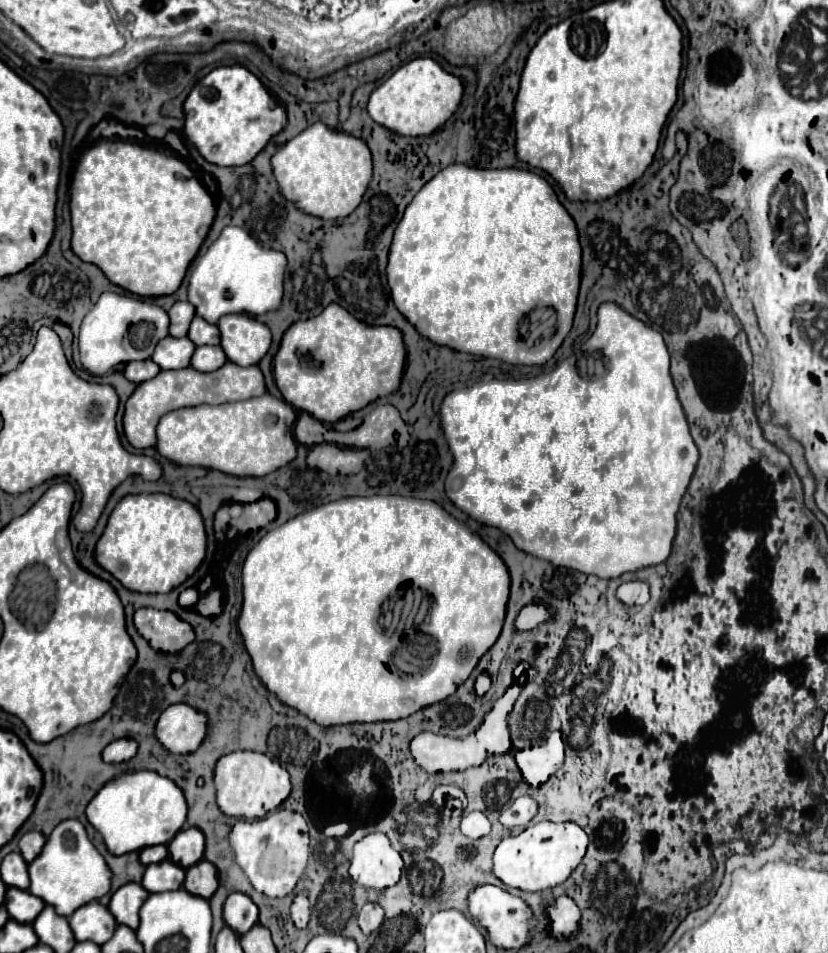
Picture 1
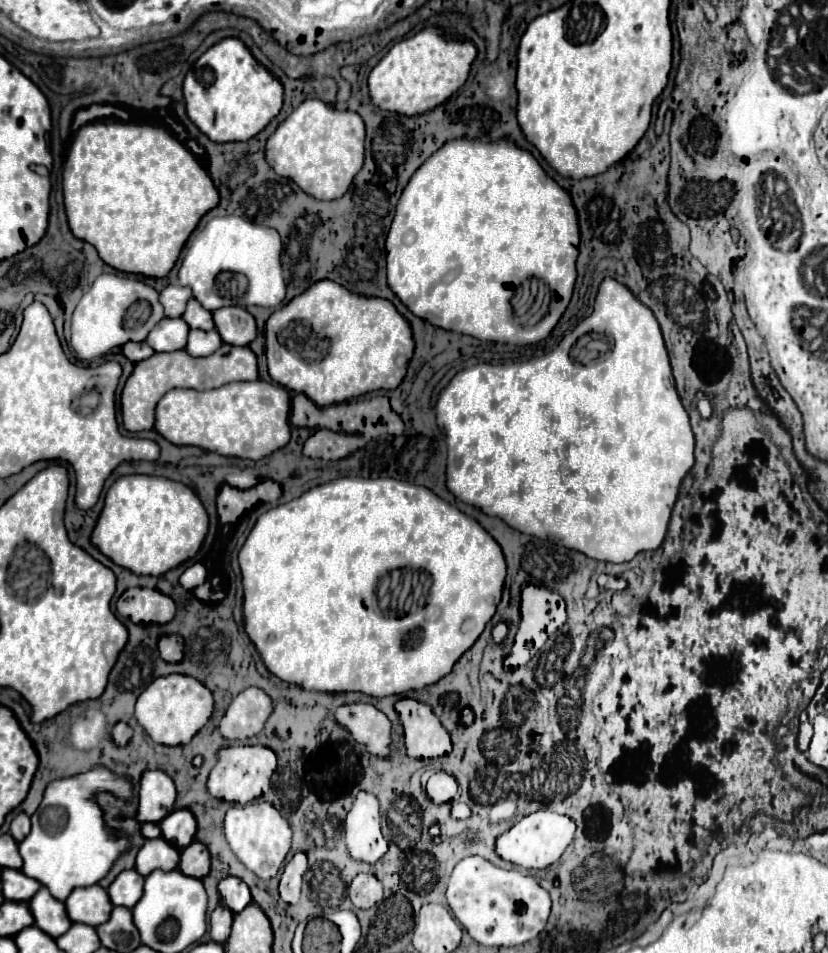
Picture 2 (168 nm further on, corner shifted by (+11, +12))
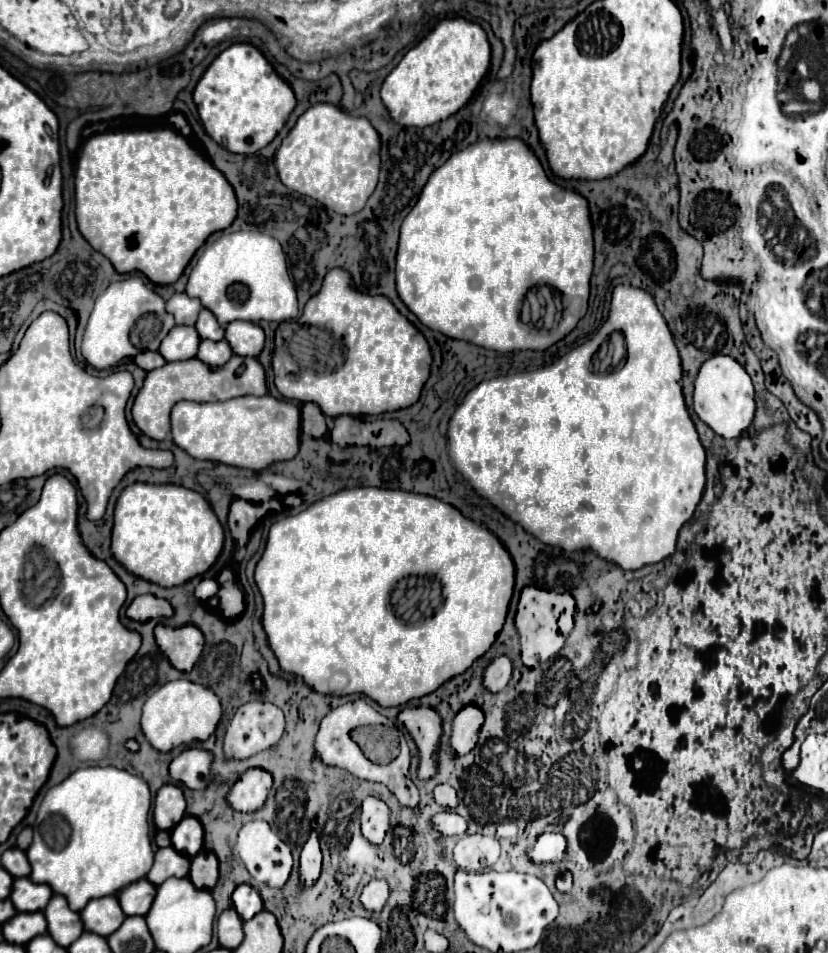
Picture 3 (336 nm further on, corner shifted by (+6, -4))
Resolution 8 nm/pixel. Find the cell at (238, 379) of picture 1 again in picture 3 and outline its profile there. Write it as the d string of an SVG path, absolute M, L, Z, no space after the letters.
M232 356L222 368L210 368L202 364L198 358L190 358L184 362L166 362L162 368L148 372L144 386L140 388L134 406L132 418L136 426L154 440L164 440L170 434L170 410L180 400L194 400L194 402L216 402L228 400L236 396L264 396L266 394L266 378L264 368L256 358Z

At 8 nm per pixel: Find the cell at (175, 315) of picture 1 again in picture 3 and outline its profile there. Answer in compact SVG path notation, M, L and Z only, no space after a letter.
M186 292L174 294L168 302L166 302L166 310L176 318L176 324L196 324L196 318L202 310L202 302L196 298L186 296Z

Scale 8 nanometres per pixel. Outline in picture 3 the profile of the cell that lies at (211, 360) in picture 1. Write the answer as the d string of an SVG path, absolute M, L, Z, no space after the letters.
M202 340L196 358L200 358L210 366L224 366L232 358L232 348L226 340L218 340L218 342Z

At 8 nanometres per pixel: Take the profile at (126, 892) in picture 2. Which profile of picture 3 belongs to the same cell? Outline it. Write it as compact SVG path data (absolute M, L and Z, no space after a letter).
M142 878L142 880L126 886L118 894L118 900L120 900L120 906L126 916L144 916L150 910L154 896L156 896L156 886L150 884L150 880Z

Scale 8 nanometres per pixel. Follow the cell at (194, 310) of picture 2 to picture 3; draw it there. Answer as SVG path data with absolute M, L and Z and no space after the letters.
M206 308L198 316L196 330L198 330L200 338L208 338L208 340L222 340L224 338L224 328L218 324L216 316Z

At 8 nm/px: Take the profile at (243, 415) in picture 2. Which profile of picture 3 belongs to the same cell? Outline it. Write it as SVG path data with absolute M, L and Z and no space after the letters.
M240 396L224 402L178 402L172 410L172 440L196 460L214 460L238 468L262 470L272 462L292 460L298 454L300 408L294 402L276 400L274 396Z

